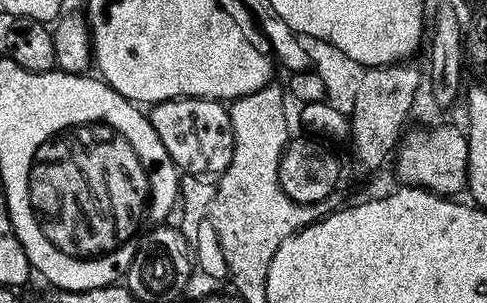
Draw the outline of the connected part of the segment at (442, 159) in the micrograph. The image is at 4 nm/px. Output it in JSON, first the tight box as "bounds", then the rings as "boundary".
{"bounds":[393,123,468,195],"boundary":[[[450,123],[438,125],[435,129],[412,129],[403,136],[393,162],[394,169],[402,180],[399,182],[406,187],[430,189],[443,195],[458,195],[461,189],[463,192],[467,188],[468,175],[468,143],[465,132]]]}

